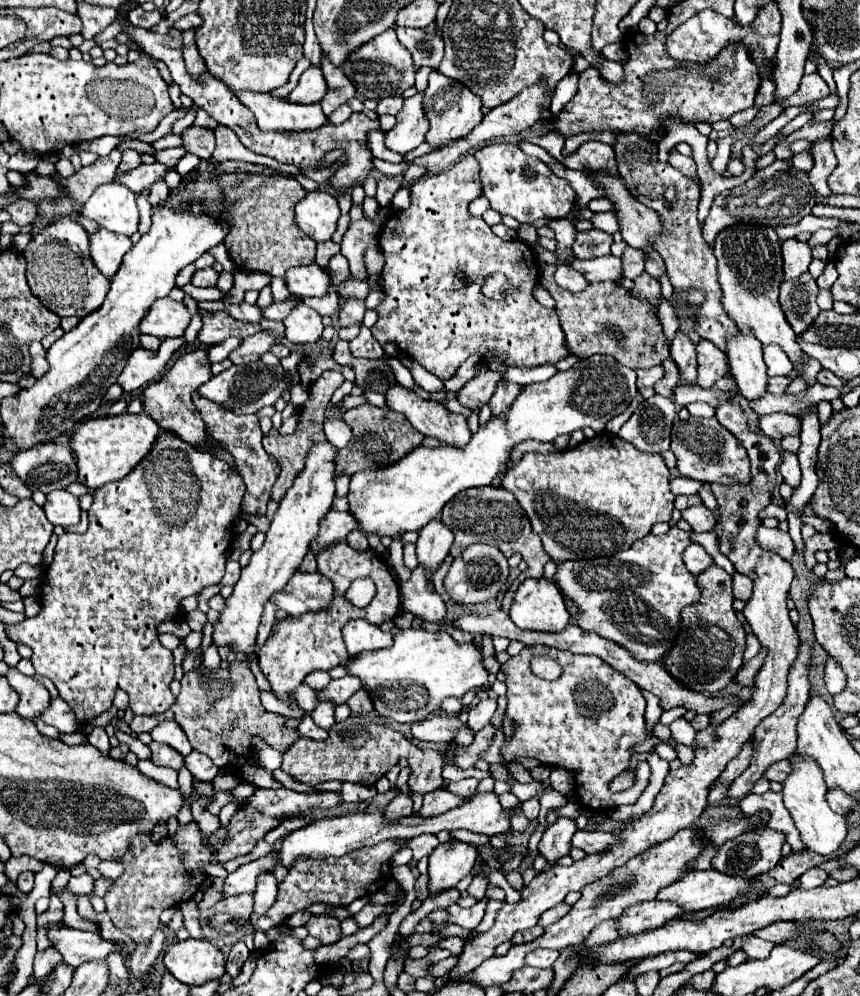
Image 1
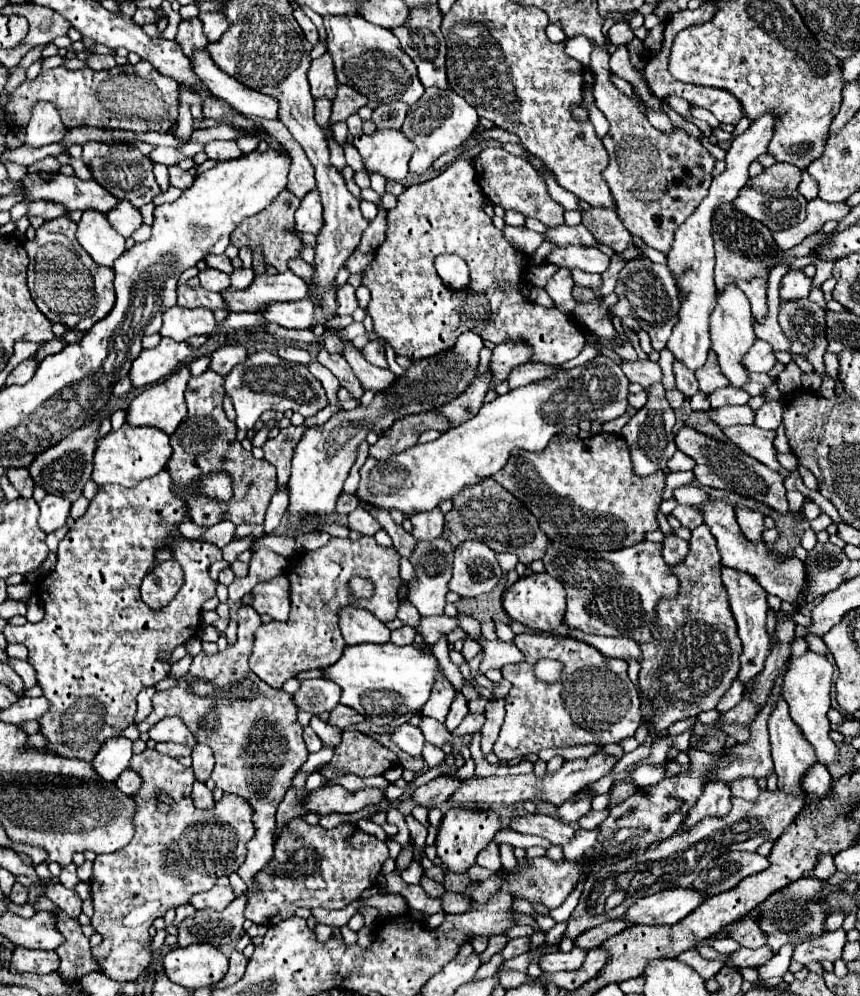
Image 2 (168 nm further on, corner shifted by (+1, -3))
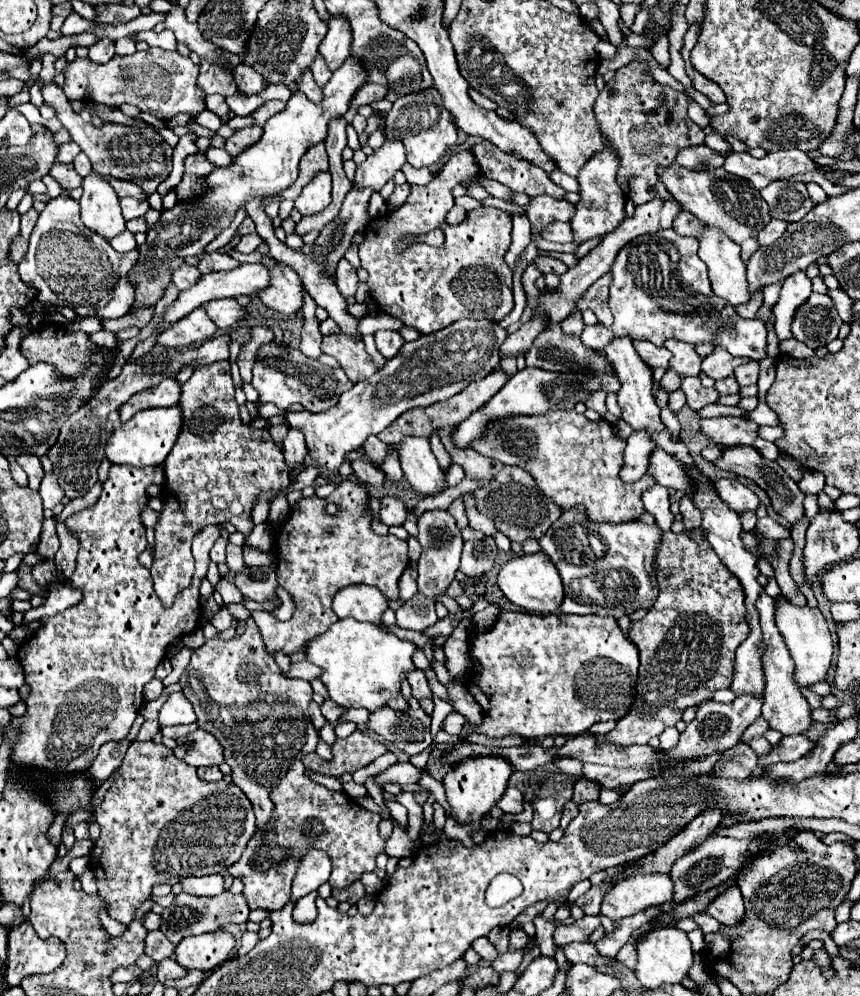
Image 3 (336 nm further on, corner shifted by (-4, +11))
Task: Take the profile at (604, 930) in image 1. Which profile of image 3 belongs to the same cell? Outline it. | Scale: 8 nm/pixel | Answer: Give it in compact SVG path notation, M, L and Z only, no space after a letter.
M572 942L572 944L564 944L560 946L566 954L566 958L572 962L572 964L590 964L590 966L602 966L606 964L608 960L602 958L594 944L592 942Z

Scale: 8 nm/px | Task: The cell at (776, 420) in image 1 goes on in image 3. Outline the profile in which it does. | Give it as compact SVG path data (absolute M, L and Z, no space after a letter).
M706 418L702 420L702 432L712 438L720 448L724 446L752 446L758 438L758 424L746 418Z

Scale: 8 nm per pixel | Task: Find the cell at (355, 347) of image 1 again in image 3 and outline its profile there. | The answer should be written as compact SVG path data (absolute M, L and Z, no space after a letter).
M380 330L380 332L376 332L374 334L374 342L376 342L376 348L380 350L380 354L384 358L388 358L388 360L394 358L400 352L402 344L404 344L402 336L398 332L392 332L392 330Z

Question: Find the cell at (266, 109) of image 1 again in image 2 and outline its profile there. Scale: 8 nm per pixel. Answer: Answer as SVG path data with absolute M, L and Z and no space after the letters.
M195 50L195 54L189 58L195 76L205 84L207 90L213 92L213 96L229 102L235 110L251 116L261 116L261 118L277 118L277 108L279 104L265 96L259 94L257 90L251 90L225 74L219 66L215 66L211 54L203 50Z

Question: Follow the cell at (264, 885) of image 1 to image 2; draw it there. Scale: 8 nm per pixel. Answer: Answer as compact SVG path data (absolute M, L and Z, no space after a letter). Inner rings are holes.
M239 606L237 622L237 642L217 654L199 652L193 658L189 672L179 678L173 688L155 692L151 714L137 726L141 732L149 732L155 722L177 714L187 728L191 728L197 742L203 742L213 750L217 764L211 778L217 788L221 788L225 794L241 796L253 808L255 836L247 842L247 858L237 870L247 886L253 886L255 874L269 864L273 854L277 830L275 810L283 800L283 794L291 788L293 778L307 762L309 752L301 736L303 728L297 720L299 708L293 702L293 696L285 690L267 686L263 680L255 678L249 668L253 634L261 624L261 616L249 606ZM193 688L213 688L213 692L207 696L197 696Z

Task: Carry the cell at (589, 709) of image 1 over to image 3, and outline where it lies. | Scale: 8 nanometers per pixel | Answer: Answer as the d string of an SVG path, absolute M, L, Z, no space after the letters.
M506 612L498 616L496 624L488 632L472 632L468 638L470 652L484 666L482 674L470 674L468 690L482 706L484 720L480 728L468 722L462 728L462 738L468 732L482 732L490 738L522 736L578 736L588 732L596 722L620 720L636 696L638 680L638 648L624 638L620 626L608 616L578 616L578 614L530 614L530 612Z

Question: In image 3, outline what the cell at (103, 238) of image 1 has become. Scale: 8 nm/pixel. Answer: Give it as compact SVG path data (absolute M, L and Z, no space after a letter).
M92 172L82 182L84 194L80 198L82 222L92 232L104 236L104 240L112 240L126 230L126 220L122 218L120 204L116 192L102 180L100 174Z

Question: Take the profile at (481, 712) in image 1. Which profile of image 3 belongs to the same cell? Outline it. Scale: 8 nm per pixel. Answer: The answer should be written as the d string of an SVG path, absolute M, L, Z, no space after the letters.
M452 712L452 714L448 714L446 720L444 720L444 730L446 730L448 734L452 734L452 736L454 736L454 734L460 734L464 722L466 722L464 716L460 716L458 712Z

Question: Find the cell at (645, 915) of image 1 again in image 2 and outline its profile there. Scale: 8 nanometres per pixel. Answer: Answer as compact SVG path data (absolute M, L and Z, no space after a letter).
M607 920L607 922L599 924L599 926L595 926L595 928L591 928L591 930L585 930L583 934L579 934L579 936L573 940L573 944L579 946L579 948L591 950L593 946L601 946L607 938L611 938L613 934L619 934L619 932L625 930L627 926L631 926L631 924L619 922L619 920Z

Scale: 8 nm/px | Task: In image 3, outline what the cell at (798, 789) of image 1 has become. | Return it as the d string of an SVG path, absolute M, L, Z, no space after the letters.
M764 592L760 594L756 608L760 612L760 624L762 624L762 632L764 632L764 656L762 656L762 666L764 666L764 678L766 678L766 688L764 688L764 708L762 708L762 716L768 720L772 730L778 730L782 736L794 736L794 734L806 734L812 726L812 710L806 702L806 698L802 696L800 688L796 688L794 680L792 680L792 658L788 654L788 648L774 624L774 600L770 596L766 596Z

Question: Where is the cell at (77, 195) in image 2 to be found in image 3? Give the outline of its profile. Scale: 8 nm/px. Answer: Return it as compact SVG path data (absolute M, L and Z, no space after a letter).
M104 178L104 180L108 180L108 182L112 180L112 188L116 190L118 198L126 198L126 196L136 196L138 200L146 200L148 198L148 194L136 184L130 184L126 180L116 180L116 178Z

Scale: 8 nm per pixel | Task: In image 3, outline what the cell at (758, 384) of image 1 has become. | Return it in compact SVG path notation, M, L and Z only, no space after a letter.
M706 228L700 238L700 260L708 266L712 292L728 300L734 308L748 302L750 290L746 280L746 264L740 258L740 246L722 232Z

